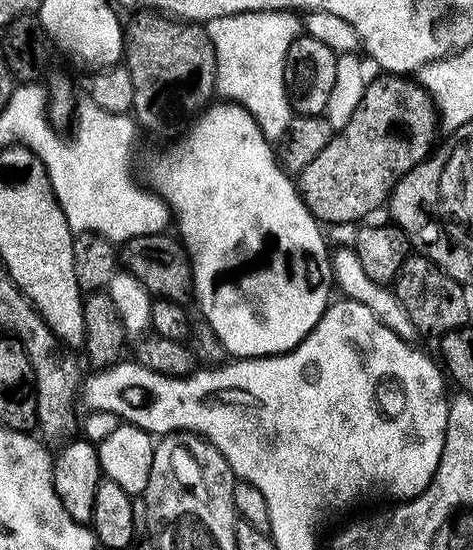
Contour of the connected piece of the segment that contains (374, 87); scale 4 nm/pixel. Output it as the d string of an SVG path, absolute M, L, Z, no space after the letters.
M381 73L378 76L378 79L370 78L366 82L363 99L346 127L338 130L323 153L319 153L319 157L315 157L315 161L311 161L311 165L307 165L296 176L295 182L301 192L301 200L322 225L356 224L357 219L367 218L376 207L384 208L396 189L397 182L411 169L420 167L438 142L437 109L421 84L404 75Z

